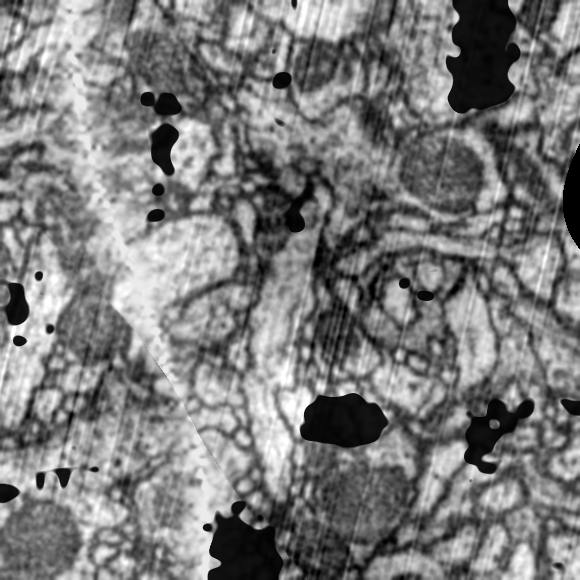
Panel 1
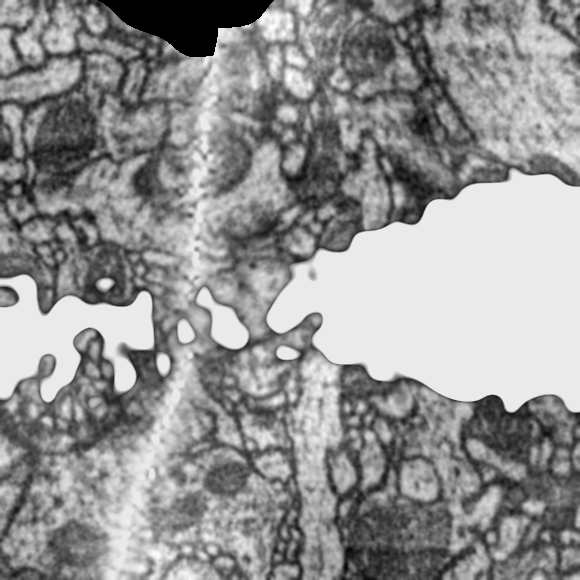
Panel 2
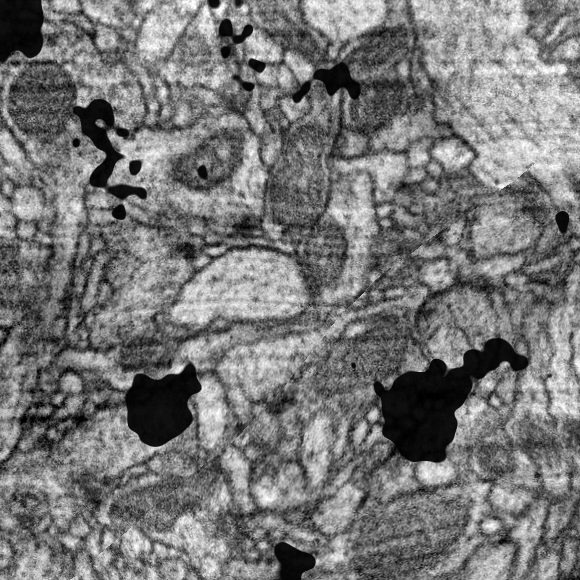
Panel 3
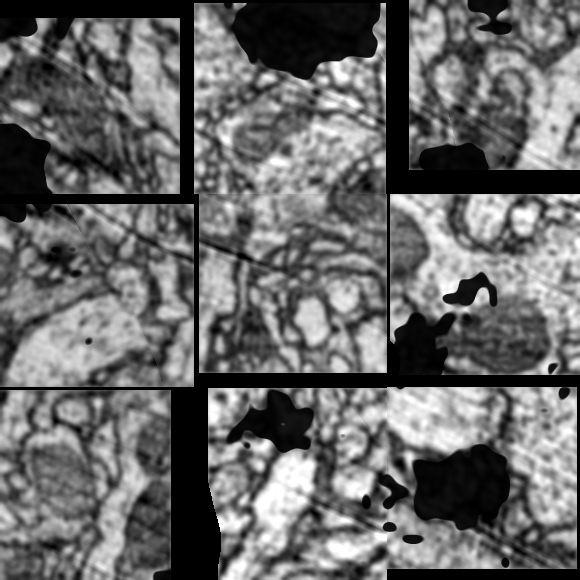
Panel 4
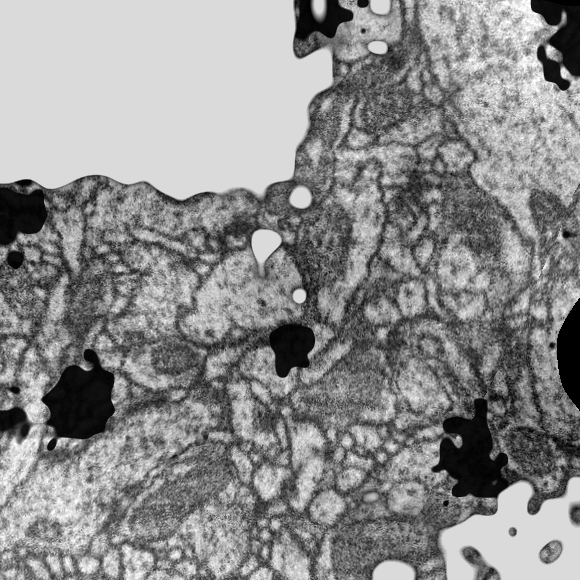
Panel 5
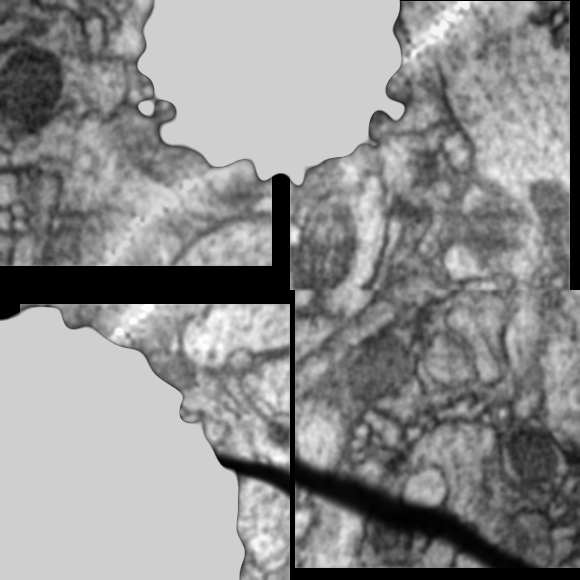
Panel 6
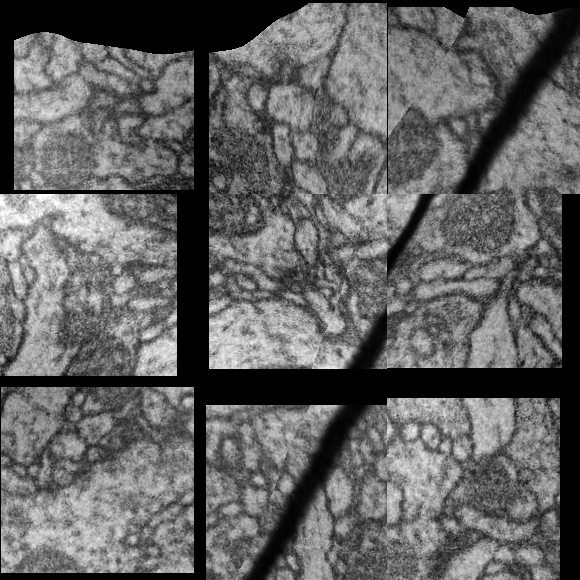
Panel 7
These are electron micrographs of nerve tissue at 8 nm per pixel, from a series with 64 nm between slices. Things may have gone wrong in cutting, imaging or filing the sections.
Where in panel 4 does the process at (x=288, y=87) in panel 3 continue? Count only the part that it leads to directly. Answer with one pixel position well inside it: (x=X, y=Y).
(x=119, y=74)

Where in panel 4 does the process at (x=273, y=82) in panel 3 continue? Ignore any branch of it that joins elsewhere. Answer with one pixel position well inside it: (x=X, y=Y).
(x=96, y=68)

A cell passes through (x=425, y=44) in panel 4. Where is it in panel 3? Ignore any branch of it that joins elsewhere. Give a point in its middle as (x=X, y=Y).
(x=333, y=517)

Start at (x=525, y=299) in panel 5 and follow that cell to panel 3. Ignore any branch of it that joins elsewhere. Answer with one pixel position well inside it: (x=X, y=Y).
(x=550, y=263)

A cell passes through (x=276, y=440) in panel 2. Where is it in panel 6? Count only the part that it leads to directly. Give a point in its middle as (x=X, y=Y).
(x=265, y=440)

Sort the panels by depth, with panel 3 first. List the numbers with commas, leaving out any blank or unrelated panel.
3, 5, 6, 2, 7, 1, 4

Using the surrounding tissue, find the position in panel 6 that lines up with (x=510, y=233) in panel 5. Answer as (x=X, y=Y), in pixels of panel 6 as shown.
(x=514, y=225)

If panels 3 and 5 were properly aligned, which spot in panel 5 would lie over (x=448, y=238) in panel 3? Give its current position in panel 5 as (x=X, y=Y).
(x=420, y=255)

